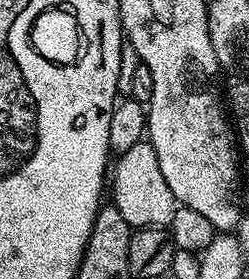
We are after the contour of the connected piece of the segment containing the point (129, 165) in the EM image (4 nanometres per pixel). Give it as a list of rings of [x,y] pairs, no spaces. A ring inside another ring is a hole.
[[[143,139],[136,143],[136,147],[128,147],[128,151],[121,153],[117,160],[118,166],[115,169],[113,166],[112,169],[112,203],[118,208],[120,215],[124,215],[131,230],[168,227],[172,223],[176,202],[172,191],[168,191],[168,183],[164,183],[164,174],[160,172],[160,159],[156,159],[156,151],[149,140]]]

